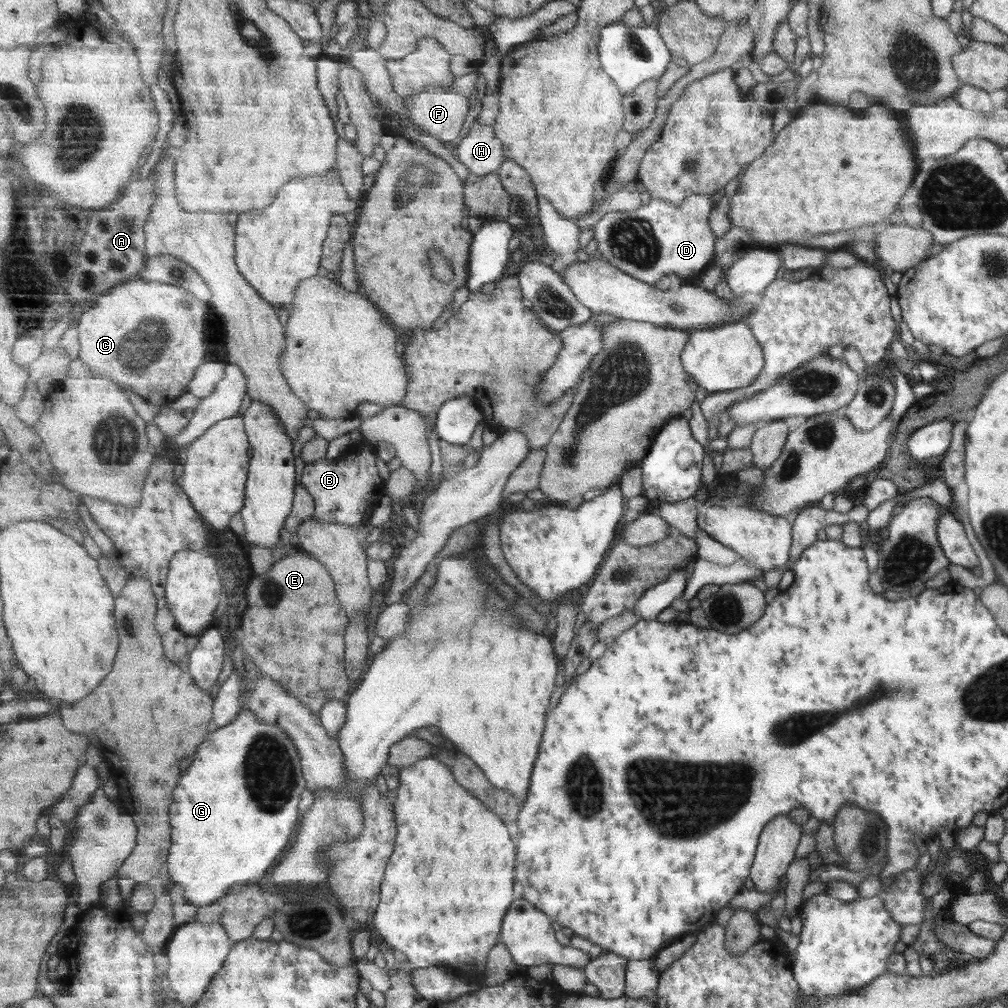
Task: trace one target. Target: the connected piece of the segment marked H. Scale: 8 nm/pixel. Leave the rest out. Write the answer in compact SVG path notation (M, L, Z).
M473 118L468 135L457 145L454 153L470 172L479 176L497 173L506 159L502 139L493 126Z

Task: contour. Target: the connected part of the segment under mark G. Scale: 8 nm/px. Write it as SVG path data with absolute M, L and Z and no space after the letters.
M242 709L238 717L227 726L218 727L212 730L206 739L199 745L197 752L193 755L194 760L182 774L179 779L177 788L174 790L174 804L170 808L170 823L172 824L172 847L168 862L165 865L167 877L174 880L184 888L184 895L190 900L195 907L209 906L226 896L236 885L251 883L253 880L263 878L269 868L275 864L275 858L283 852L283 848L291 842L291 836L297 828L299 818L299 802L301 794L307 789L307 781L303 774L302 758L294 743L294 740L288 736L286 730L279 725L269 726L262 723L260 718L250 710Z

